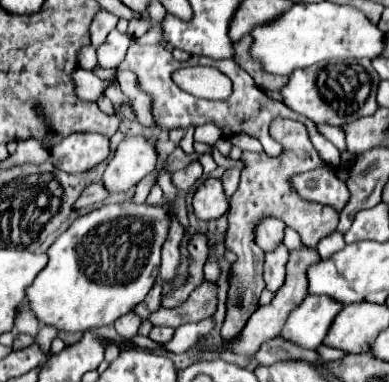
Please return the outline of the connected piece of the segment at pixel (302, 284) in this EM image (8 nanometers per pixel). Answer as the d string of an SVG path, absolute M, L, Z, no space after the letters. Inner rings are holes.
M303 247L299 251L291 251L289 253L289 263L287 263L287 277L285 277L285 285L279 289L279 293L275 293L273 301L265 307L259 307L247 321L243 333L239 333L239 337L235 337L235 341L219 341L219 345L211 345L207 349L201 349L199 361L215 361L219 359L217 351L219 349L227 349L231 353L237 355L253 355L265 341L277 337L291 313L291 309L295 309L295 305L299 305L299 301L303 301L307 297L307 265L313 265L315 261L319 261L319 253L315 249Z

